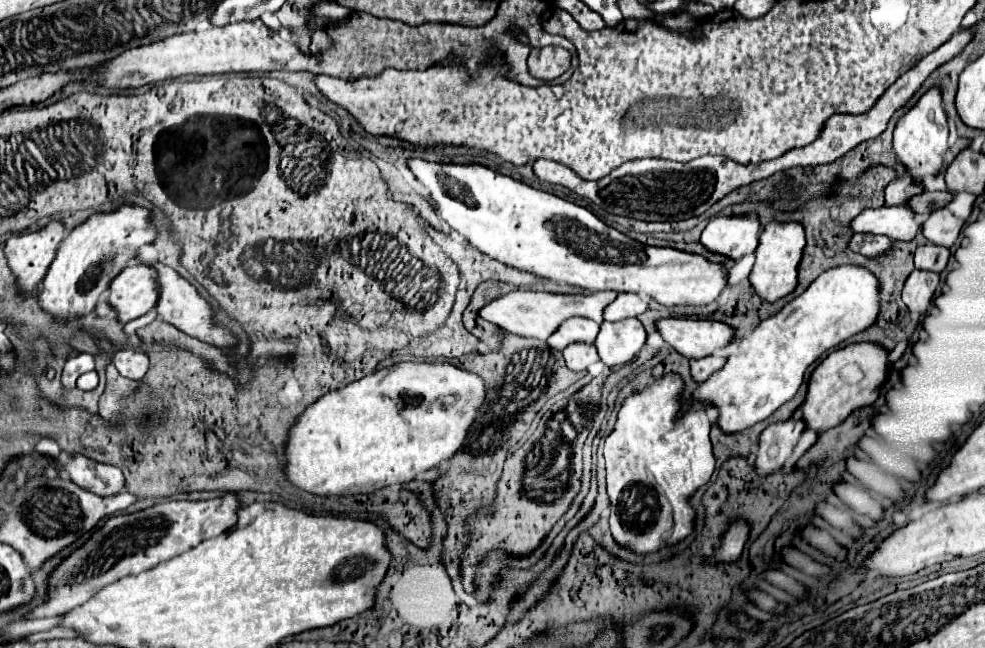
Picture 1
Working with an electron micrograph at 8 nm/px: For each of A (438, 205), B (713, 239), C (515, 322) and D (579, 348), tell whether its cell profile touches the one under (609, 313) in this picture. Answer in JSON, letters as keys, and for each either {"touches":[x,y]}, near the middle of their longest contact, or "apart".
{"A":{"touches":[633,293]},"B":"apart","C":{"touches":[607,305]},"D":"apart"}

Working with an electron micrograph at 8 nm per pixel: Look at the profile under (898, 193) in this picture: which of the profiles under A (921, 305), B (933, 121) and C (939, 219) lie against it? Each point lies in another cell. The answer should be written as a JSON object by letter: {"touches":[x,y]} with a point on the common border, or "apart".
{"A":"apart","B":{"touches":[912,181]},"C":"apart"}

